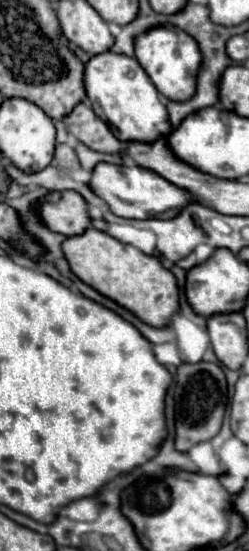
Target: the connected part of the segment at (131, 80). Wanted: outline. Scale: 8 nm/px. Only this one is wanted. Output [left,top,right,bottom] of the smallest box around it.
[84,51,172,143]

